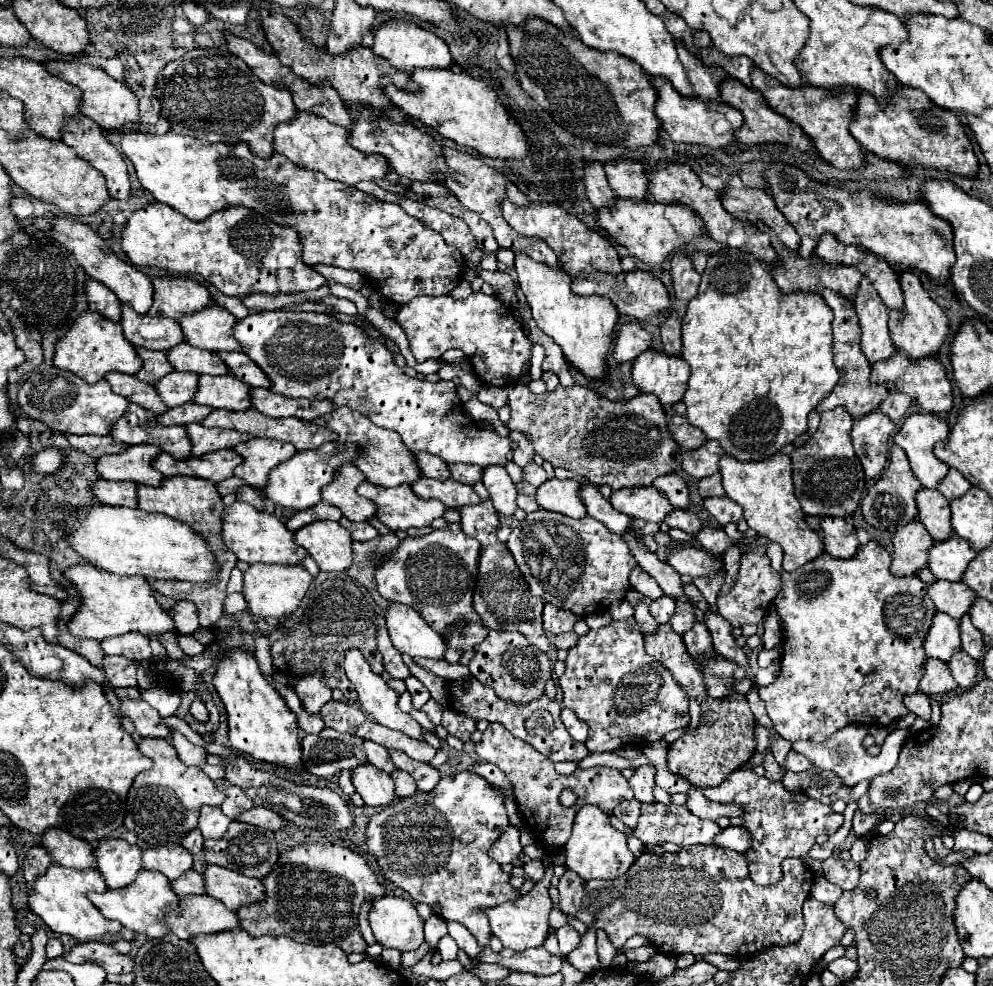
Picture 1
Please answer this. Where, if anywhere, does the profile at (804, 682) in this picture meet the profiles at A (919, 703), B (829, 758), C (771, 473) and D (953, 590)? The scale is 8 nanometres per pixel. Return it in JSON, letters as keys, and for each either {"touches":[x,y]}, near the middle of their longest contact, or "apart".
{"A":{"touches":[903,699]},"B":{"touches":[830,734]},"C":{"touches":[804,564]},"D":{"touches":[931,599]}}

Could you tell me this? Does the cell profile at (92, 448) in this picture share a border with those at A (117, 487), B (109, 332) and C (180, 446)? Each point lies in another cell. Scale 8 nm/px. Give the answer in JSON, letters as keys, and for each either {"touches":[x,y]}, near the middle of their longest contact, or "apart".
{"A":"apart","B":"apart","C":{"touches":[119,441]}}

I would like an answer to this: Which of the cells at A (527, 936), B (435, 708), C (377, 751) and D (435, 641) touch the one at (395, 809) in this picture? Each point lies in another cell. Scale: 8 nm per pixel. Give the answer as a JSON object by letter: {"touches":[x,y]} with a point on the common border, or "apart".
{"A":{"touches":[496,906]},"B":"apart","C":"apart","D":"apart"}

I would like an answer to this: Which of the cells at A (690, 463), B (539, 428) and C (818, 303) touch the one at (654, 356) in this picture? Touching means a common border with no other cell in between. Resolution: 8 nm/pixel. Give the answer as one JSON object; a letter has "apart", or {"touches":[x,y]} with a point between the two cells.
{"A":"apart","B":{"touches":[656,397]},"C":{"touches":[689,375]}}

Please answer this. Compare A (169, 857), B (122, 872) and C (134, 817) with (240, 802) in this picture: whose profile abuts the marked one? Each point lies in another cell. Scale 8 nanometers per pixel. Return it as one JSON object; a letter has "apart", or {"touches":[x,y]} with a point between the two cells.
{"A":"apart","B":"apart","C":{"touches":[221,790]}}

